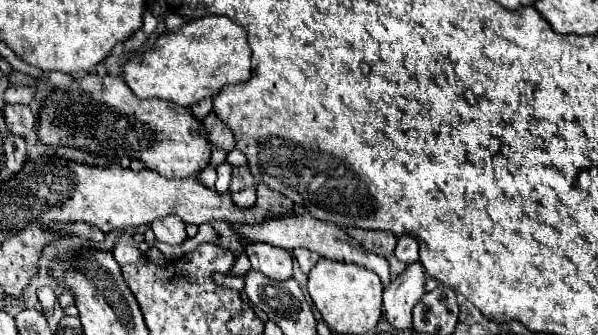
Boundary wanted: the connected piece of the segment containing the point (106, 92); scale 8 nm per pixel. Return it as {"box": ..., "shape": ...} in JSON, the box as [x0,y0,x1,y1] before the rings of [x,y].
{"box":[36,71,210,179],"shape":[[[96,71],[46,95],[38,109],[36,133],[38,141],[46,147],[84,149],[108,161],[120,161],[126,155],[168,179],[200,173],[208,167],[210,157],[202,123],[196,121],[188,109],[164,99],[138,101],[122,77],[98,75]]]}

